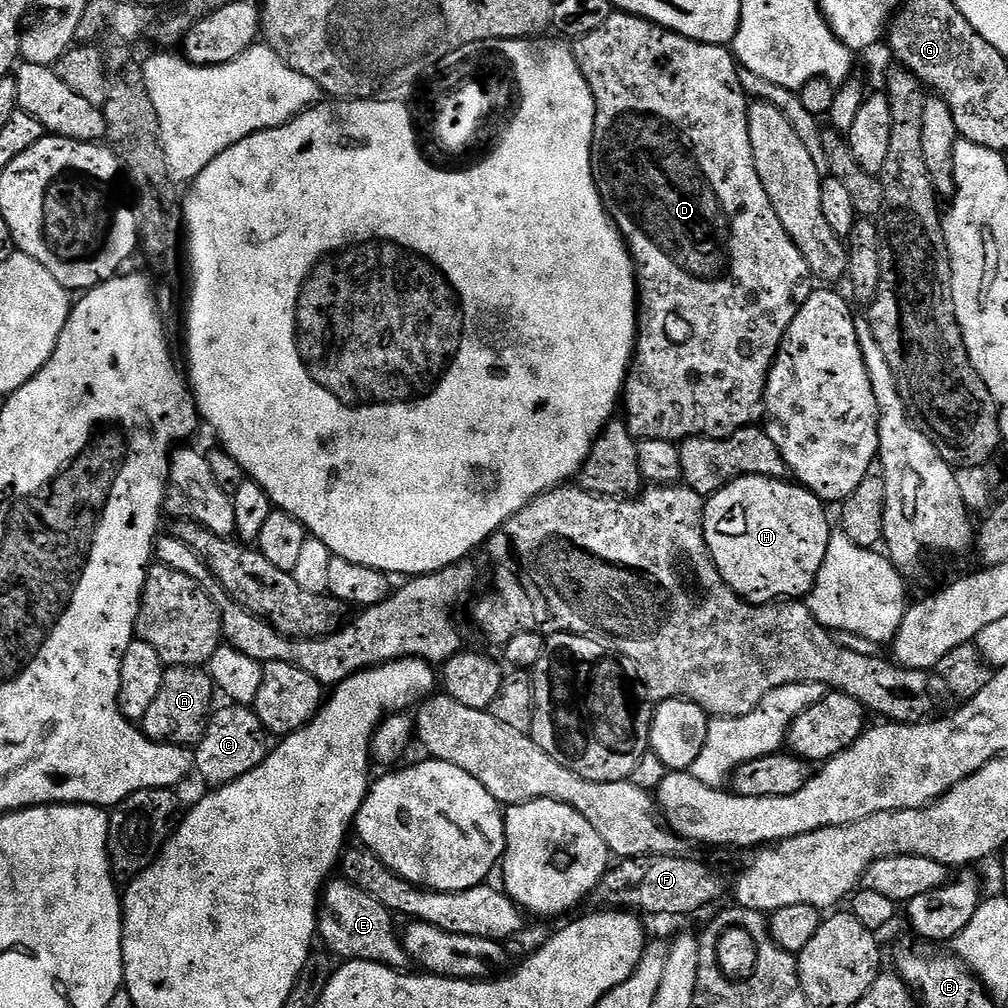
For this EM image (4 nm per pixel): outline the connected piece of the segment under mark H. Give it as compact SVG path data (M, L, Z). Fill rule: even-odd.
M743 476L734 482L730 482L722 490L718 490L713 496L707 497L704 505L704 537L706 546L714 558L714 566L718 566L718 574L743 600L748 600L751 604L770 604L781 600L795 600L807 597L812 587L816 584L818 570L822 570L822 562L826 558L826 550L830 546L830 538L834 531L834 524L828 521L828 512L825 501L818 499L810 489L804 487L799 482L791 479L776 480L772 476Z

